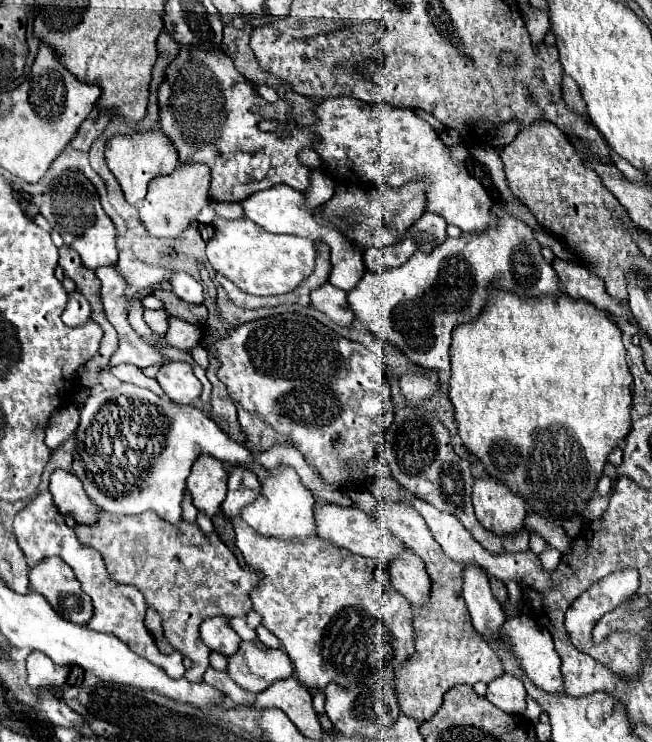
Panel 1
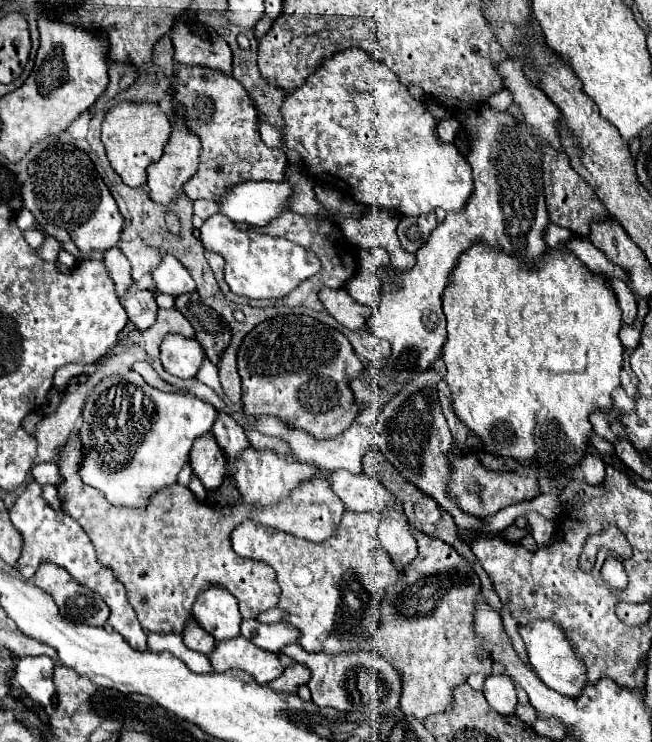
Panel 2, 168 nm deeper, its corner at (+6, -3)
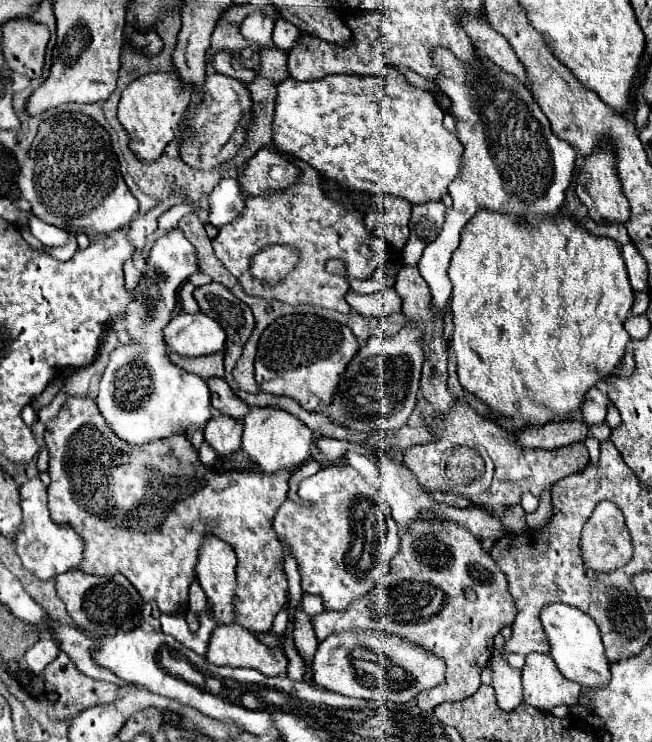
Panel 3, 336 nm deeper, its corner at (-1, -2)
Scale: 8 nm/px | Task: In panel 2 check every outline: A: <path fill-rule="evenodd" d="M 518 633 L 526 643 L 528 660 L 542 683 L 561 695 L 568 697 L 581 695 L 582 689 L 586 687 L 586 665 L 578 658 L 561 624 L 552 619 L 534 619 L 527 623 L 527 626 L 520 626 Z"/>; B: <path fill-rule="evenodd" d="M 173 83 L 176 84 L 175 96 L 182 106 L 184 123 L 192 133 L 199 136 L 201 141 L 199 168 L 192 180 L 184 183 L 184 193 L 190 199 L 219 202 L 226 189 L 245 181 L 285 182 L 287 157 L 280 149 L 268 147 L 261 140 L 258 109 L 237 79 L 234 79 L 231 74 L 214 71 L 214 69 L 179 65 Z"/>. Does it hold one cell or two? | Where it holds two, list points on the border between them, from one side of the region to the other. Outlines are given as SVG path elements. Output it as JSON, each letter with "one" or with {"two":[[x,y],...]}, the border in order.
{"A":"one","B":"one"}

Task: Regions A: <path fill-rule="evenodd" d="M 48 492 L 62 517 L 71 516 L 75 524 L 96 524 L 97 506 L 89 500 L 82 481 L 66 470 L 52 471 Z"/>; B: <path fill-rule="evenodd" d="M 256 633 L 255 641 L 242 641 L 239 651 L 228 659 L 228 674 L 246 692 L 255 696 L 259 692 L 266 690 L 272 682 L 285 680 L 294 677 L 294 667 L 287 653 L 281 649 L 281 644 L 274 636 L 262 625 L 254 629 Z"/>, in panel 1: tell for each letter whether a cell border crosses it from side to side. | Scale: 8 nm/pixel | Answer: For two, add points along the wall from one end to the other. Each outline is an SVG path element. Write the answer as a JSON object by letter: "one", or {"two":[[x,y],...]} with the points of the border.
{"A":"one","B":{"two":[[255,639],[268,647],[278,647],[280,649]]}}

